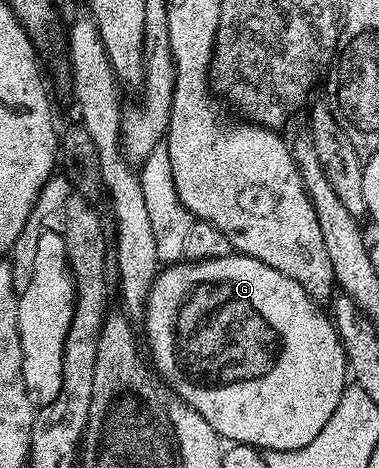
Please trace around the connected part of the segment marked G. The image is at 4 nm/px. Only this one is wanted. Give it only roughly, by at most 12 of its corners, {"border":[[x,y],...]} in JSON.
{"border":[[170,263],[143,340],[233,444],[307,446],[347,383],[299,282]]}

